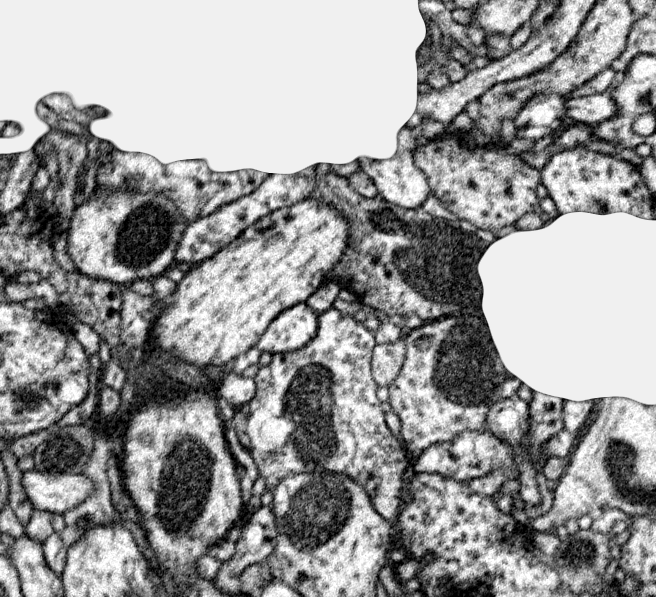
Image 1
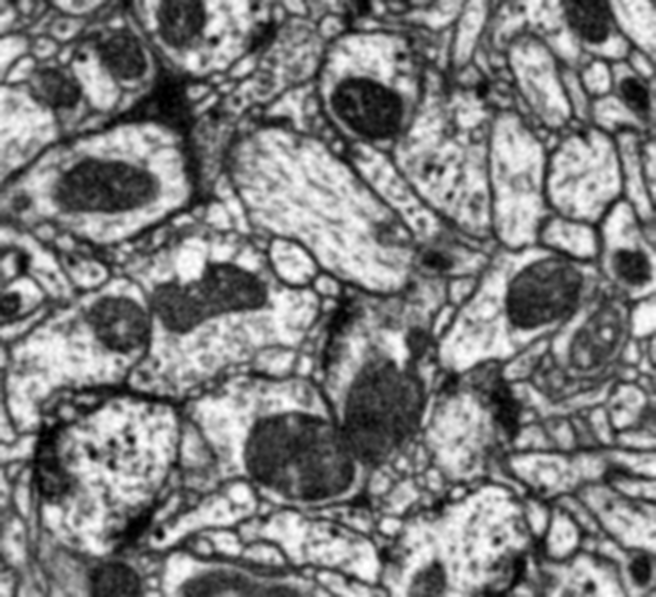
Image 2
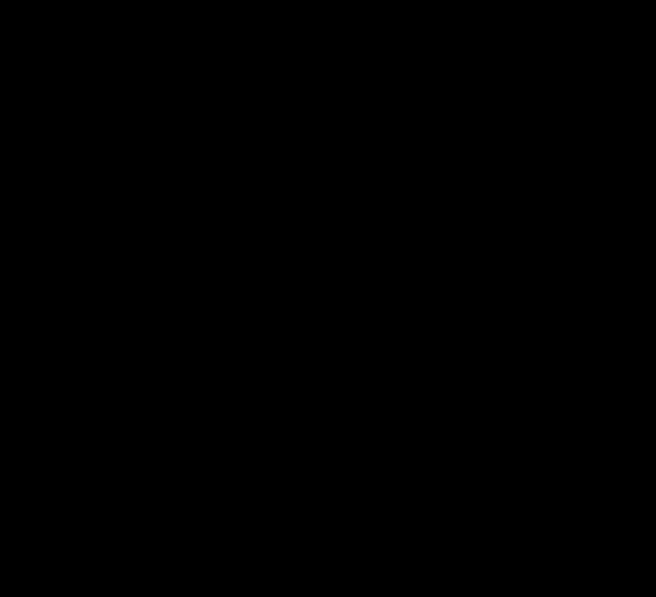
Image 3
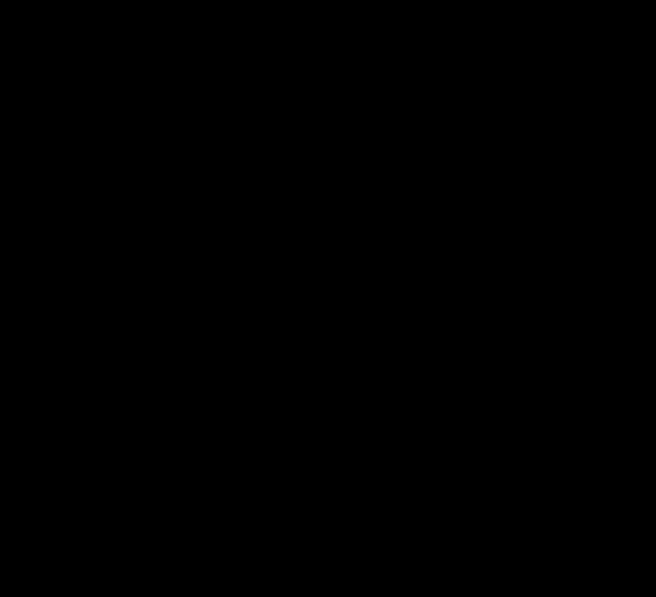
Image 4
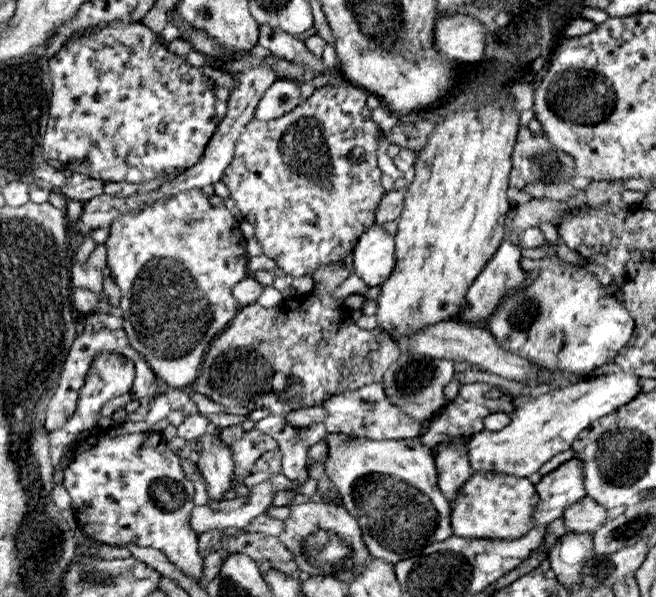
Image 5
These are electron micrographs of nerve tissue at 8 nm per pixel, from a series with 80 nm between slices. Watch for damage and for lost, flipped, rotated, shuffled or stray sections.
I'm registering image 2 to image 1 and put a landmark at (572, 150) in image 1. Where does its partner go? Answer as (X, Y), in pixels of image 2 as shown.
(515, 514)

